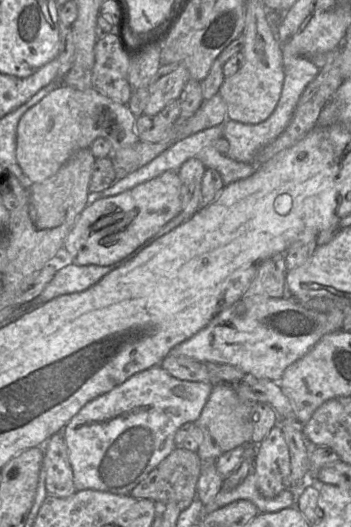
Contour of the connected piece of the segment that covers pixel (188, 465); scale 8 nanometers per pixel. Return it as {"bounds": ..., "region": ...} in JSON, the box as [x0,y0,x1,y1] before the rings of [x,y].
{"bounds":[130,447,202,511],"region":[[[176,447],[155,469],[153,469],[130,493],[132,498],[150,499],[164,504],[175,503],[182,511],[196,498],[196,486],[202,462],[195,452]]]}

